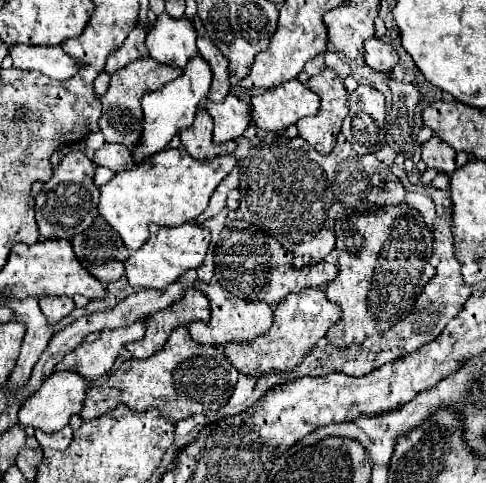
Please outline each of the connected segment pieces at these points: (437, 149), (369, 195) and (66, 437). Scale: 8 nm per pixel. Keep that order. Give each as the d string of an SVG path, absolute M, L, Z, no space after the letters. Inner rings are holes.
M433 136L425 144L421 144L421 158L429 168L435 168L445 174L453 174L457 168L455 166L455 150L437 136Z
M269 134L257 146L251 146L247 158L241 164L239 190L239 210L243 214L243 220L263 228L265 232L269 232L269 236L279 240L283 248L287 248L293 254L293 264L297 264L297 268L321 262L329 254L327 250L335 248L333 226L339 218L361 214L377 204L397 206L405 198L405 188L401 186L397 176L391 170L387 170L373 154L365 154L359 158L357 152L353 152L351 144L343 142L337 144L331 154L323 156L315 148L311 148L301 136L289 138L285 134ZM381 182L385 182L385 190L379 186Z
M65 426L63 430L59 432L41 432L41 430L35 430L35 438L39 442L39 446L45 450L45 448L51 448L51 450L65 450L73 438L73 430L71 426Z

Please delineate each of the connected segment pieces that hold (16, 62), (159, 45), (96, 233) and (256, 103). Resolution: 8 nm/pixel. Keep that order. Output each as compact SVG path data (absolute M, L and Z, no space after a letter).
M17 44L9 48L13 66L21 70L37 70L55 80L69 80L79 72L81 64L75 62L61 46L25 46Z
M165 12L159 14L151 32L147 34L147 48L151 58L167 66L185 68L191 58L197 56L195 28L189 18L173 20Z
M97 216L85 232L77 234L71 244L79 262L99 282L109 284L123 276L123 262L129 258L129 250L119 234L101 216Z
M289 80L281 86L269 88L263 94L251 98L251 120L261 130L285 130L303 116L315 116L317 112L319 112L319 96L313 94L307 86L303 86L299 80Z

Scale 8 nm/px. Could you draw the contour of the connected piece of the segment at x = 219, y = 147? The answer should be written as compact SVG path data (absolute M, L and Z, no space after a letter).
M203 108L197 110L195 122L191 128L183 130L179 134L183 148L195 158L195 160L207 160L207 158L217 158L221 154L233 154L237 144L234 140L225 144L213 144L212 140L213 120L209 114L205 114Z

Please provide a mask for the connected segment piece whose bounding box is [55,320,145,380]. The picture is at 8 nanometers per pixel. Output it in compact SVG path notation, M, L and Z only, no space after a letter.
M137 320L131 326L117 330L103 330L95 342L79 344L71 354L67 354L55 366L55 370L73 370L89 380L99 378L111 370L119 350L129 342L141 340L143 334L145 334L145 320Z

